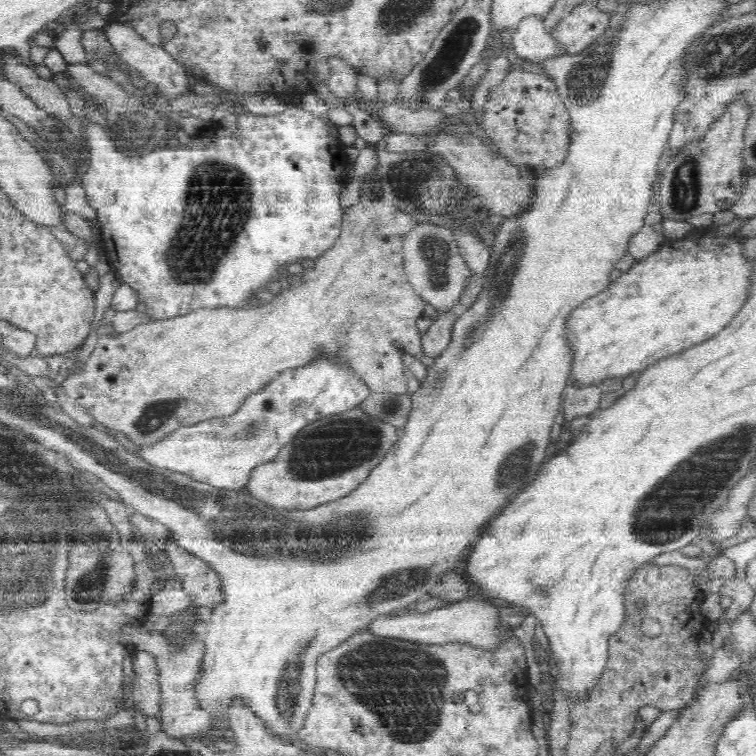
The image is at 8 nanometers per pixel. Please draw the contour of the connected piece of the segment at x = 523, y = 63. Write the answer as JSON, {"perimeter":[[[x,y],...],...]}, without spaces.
{"perimeter":[[[528,18],[519,26],[518,32],[512,35],[510,64],[506,68],[506,75],[514,71],[540,69],[540,64],[568,54],[567,45],[546,35],[542,24],[544,21]]]}

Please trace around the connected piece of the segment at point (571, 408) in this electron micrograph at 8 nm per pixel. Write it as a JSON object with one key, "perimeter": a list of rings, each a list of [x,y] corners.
{"perimeter":[[[568,384],[563,388],[560,400],[560,411],[564,416],[565,424],[571,423],[576,418],[586,418],[593,416],[593,412],[600,408],[600,398],[603,394],[596,386],[578,390]]]}

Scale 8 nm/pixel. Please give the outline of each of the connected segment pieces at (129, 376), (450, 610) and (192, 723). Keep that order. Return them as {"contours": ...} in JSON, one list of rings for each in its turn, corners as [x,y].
{"contours":[[[[380,200],[377,202],[366,202],[366,203],[359,203],[359,206],[352,206],[348,209],[345,213],[343,213],[343,219],[341,222],[341,231],[338,235],[338,238],[335,240],[334,246],[326,254],[323,254],[322,257],[320,257],[318,260],[315,261],[314,268],[308,269],[305,271],[303,277],[304,282],[306,284],[300,284],[300,285],[294,285],[294,288],[290,290],[284,289],[283,293],[276,296],[276,299],[272,300],[270,303],[264,303],[263,306],[257,306],[254,307],[254,310],[244,310],[244,312],[238,312],[238,310],[198,310],[194,311],[188,314],[185,314],[184,316],[180,316],[178,318],[174,318],[172,320],[164,320],[164,321],[156,321],[152,322],[150,320],[146,322],[142,322],[139,325],[136,325],[132,330],[129,330],[128,332],[124,334],[118,334],[118,335],[102,335],[99,336],[98,342],[94,346],[94,349],[92,350],[90,356],[88,356],[84,360],[84,364],[80,366],[80,370],[74,371],[73,368],[70,368],[64,376],[64,380],[62,380],[62,390],[66,392],[66,396],[68,398],[71,398],[73,401],[77,402],[77,405],[80,406],[82,409],[85,410],[85,413],[92,418],[92,420],[96,421],[99,424],[99,427],[102,428],[105,432],[114,432],[114,434],[120,434],[120,436],[126,436],[126,440],[130,440],[132,444],[139,446],[139,448],[148,448],[148,446],[154,446],[155,444],[158,444],[159,442],[166,441],[168,437],[170,437],[172,434],[175,434],[178,432],[178,430],[182,429],[188,429],[190,426],[194,426],[196,424],[200,424],[200,422],[206,422],[208,421],[216,421],[220,420],[220,418],[226,418],[228,416],[232,416],[234,412],[236,412],[237,406],[239,405],[239,402],[241,401],[242,397],[245,397],[248,393],[257,391],[260,387],[264,386],[265,382],[268,382],[268,378],[272,378],[276,372],[280,372],[280,370],[288,370],[292,367],[300,366],[300,364],[304,364],[306,360],[309,358],[312,358],[312,352],[313,347],[320,347],[320,346],[326,346],[328,349],[336,350],[336,346],[339,346],[340,343],[346,343],[347,350],[346,354],[348,355],[348,359],[350,359],[352,367],[356,369],[356,372],[360,374],[362,377],[362,380],[367,384],[368,388],[371,391],[374,392],[384,392],[384,391],[390,391],[392,393],[404,393],[407,392],[407,381],[406,375],[404,375],[404,364],[402,363],[401,356],[397,352],[396,347],[394,346],[392,340],[394,340],[394,334],[400,334],[402,330],[410,330],[410,334],[418,334],[420,336],[420,354],[412,354],[412,350],[404,350],[410,353],[411,355],[415,356],[416,358],[420,359],[421,363],[424,364],[427,368],[432,368],[434,366],[435,358],[430,357],[426,355],[421,348],[421,332],[420,329],[417,327],[417,320],[423,315],[423,308],[424,308],[424,301],[423,299],[415,292],[414,287],[412,284],[410,284],[410,281],[407,279],[406,275],[403,272],[403,250],[402,250],[402,243],[403,243],[403,234],[406,231],[409,231],[416,223],[420,222],[412,222],[411,218],[408,218],[405,214],[402,214],[393,204],[390,204],[384,200]]],[[[470,597],[468,600],[462,599],[447,607],[426,612],[417,612],[412,607],[404,614],[382,613],[370,619],[370,622],[366,623],[358,633],[432,644],[464,640],[479,647],[490,647],[498,640],[498,626],[496,626],[498,618],[498,610],[493,607],[491,600]]],[[[140,620],[130,623],[119,623],[118,635],[136,649],[152,652],[159,659],[160,679],[162,679],[163,701],[157,719],[161,722],[161,732],[166,738],[182,742],[186,736],[210,735],[212,722],[203,712],[197,709],[193,701],[192,689],[199,669],[199,660],[204,650],[202,637],[188,642],[182,650],[174,650],[158,632],[148,632]]]]}

